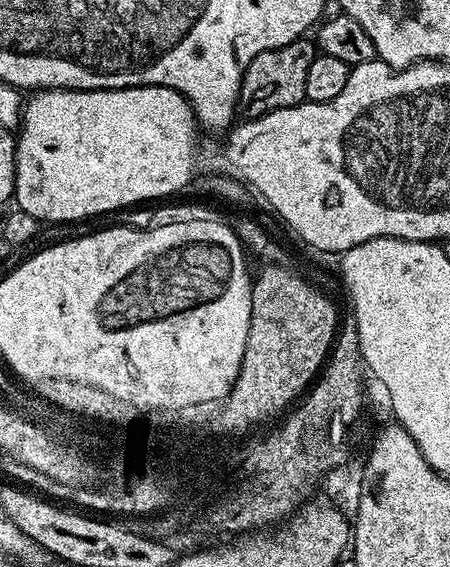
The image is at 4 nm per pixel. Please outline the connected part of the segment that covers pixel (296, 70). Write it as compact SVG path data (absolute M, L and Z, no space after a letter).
M308 38L258 54L250 62L240 83L239 115L244 118L265 116L274 110L286 110L295 104L305 103L306 73L310 71L310 62L314 62L316 55L318 49Z

